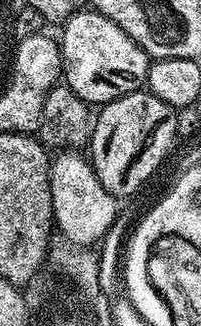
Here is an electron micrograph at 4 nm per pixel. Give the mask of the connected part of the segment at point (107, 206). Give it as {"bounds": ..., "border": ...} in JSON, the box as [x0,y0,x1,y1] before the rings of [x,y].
{"bounds":[49,149,118,245],"border":[[[65,149],[52,156],[49,165],[49,188],[53,198],[53,222],[58,232],[62,231],[66,240],[78,245],[93,245],[96,239],[101,239],[113,227],[117,219],[118,200],[99,181],[93,172],[92,162],[84,154],[76,155],[75,152]]]}

